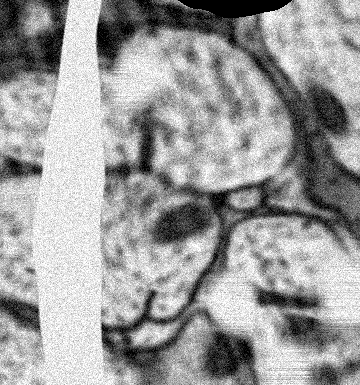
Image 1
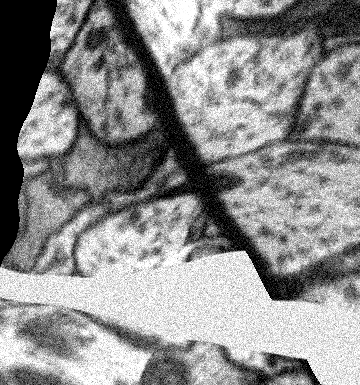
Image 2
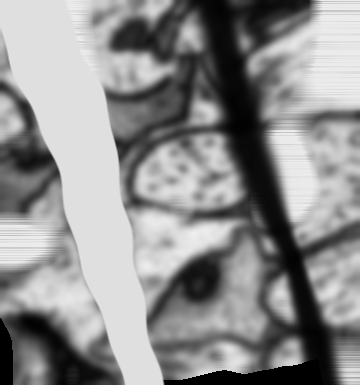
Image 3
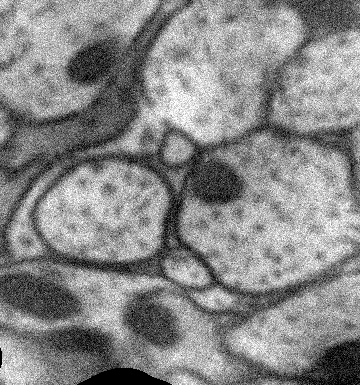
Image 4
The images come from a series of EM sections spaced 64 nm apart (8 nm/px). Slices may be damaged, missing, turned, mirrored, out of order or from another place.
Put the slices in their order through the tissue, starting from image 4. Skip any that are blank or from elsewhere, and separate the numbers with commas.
4, 1, 2, 3

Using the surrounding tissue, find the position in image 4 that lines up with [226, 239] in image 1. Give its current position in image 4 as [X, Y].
[168, 211]

